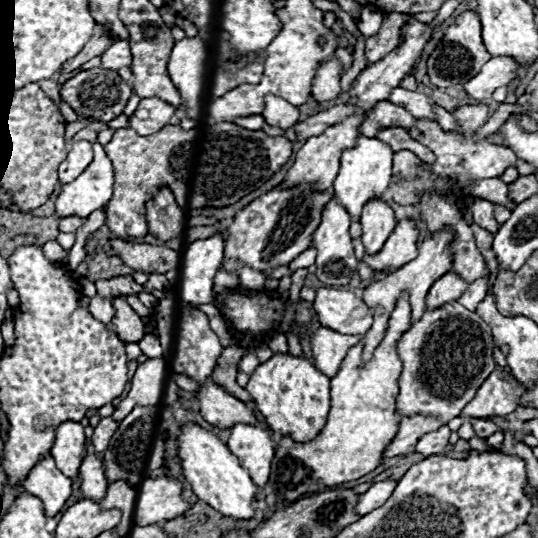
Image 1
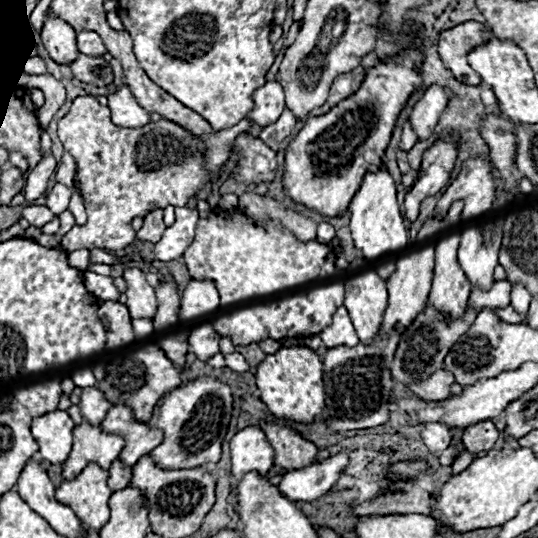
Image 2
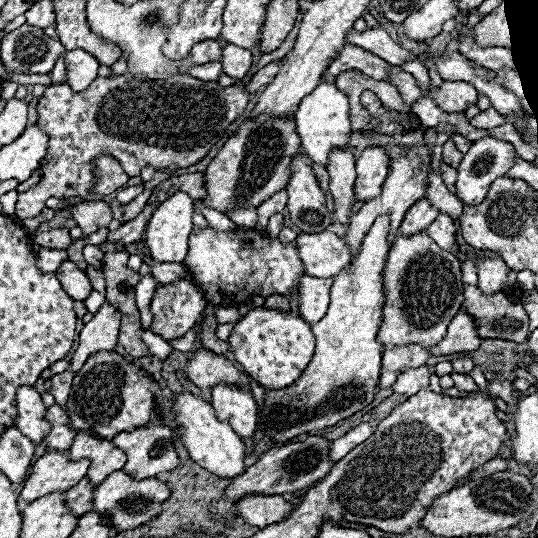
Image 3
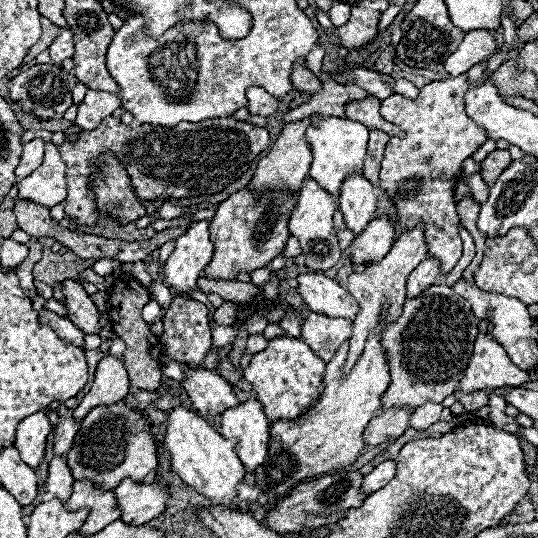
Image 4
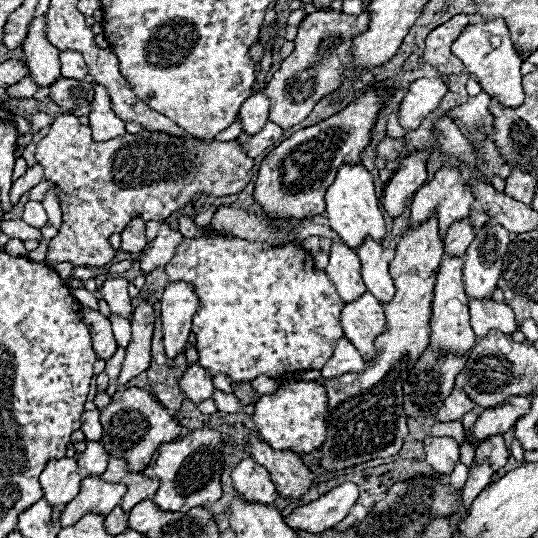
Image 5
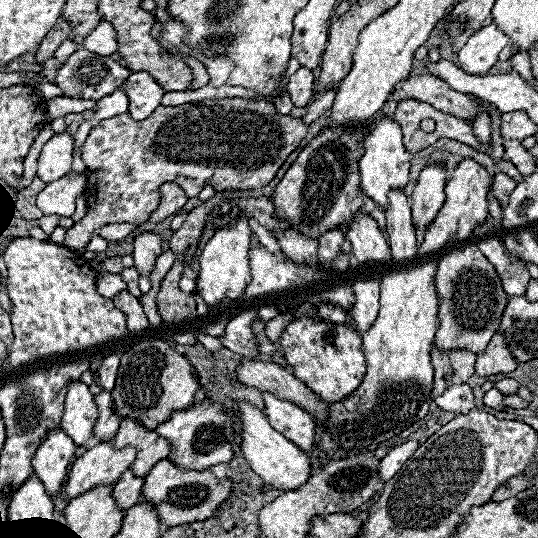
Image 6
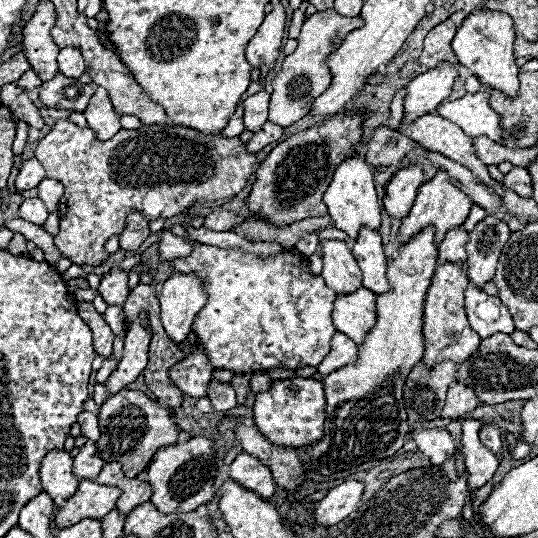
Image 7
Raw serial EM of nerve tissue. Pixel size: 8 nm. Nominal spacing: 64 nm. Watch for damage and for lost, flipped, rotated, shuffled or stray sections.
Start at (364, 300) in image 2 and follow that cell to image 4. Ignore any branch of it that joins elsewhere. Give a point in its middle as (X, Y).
(326, 296)

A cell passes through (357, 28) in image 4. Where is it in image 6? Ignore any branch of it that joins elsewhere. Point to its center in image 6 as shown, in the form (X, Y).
(337, 58)

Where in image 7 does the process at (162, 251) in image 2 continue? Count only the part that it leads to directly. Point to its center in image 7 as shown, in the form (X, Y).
(169, 247)

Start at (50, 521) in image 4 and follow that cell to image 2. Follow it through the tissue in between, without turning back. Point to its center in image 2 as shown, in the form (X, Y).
(92, 444)

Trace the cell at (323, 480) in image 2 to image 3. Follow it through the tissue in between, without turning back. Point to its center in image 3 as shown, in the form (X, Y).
(340, 449)

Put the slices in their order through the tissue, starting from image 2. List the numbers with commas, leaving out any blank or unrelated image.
2, 5, 7, 6, 3, 1, 4

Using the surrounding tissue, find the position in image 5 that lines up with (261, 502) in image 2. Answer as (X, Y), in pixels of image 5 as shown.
(266, 536)

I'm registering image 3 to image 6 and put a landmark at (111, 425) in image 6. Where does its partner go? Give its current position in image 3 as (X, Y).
(72, 433)

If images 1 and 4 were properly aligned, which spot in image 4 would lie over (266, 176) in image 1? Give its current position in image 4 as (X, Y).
(246, 168)

